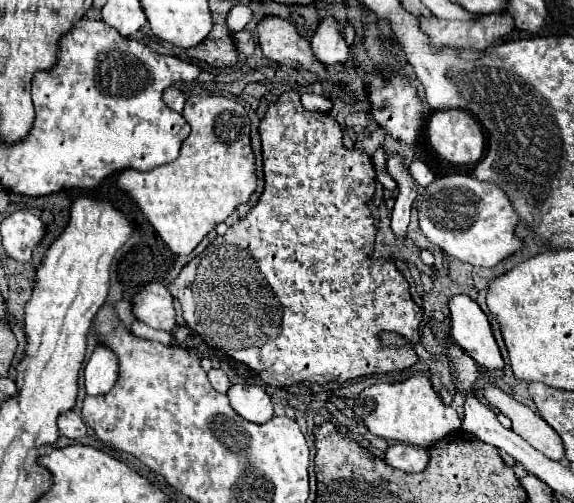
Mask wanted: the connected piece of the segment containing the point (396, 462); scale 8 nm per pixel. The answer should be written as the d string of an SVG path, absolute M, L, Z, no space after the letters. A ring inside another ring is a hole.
M397 443L391 445L385 453L385 461L395 467L401 469L405 473L419 473L427 467L427 449L423 447L413 447L413 445L405 445L405 443Z

